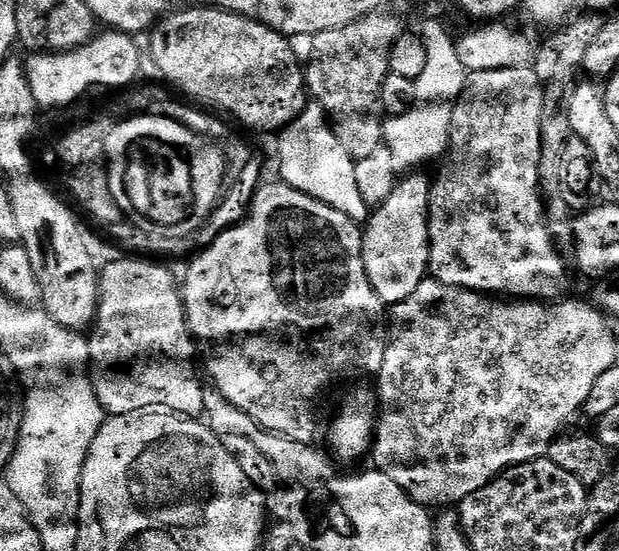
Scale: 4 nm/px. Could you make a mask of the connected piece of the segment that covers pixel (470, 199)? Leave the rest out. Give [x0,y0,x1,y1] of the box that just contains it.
[431,66,567,298]

